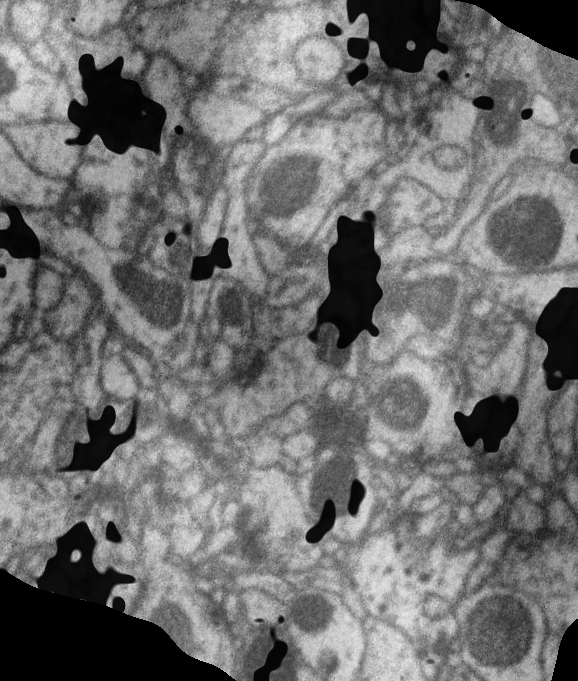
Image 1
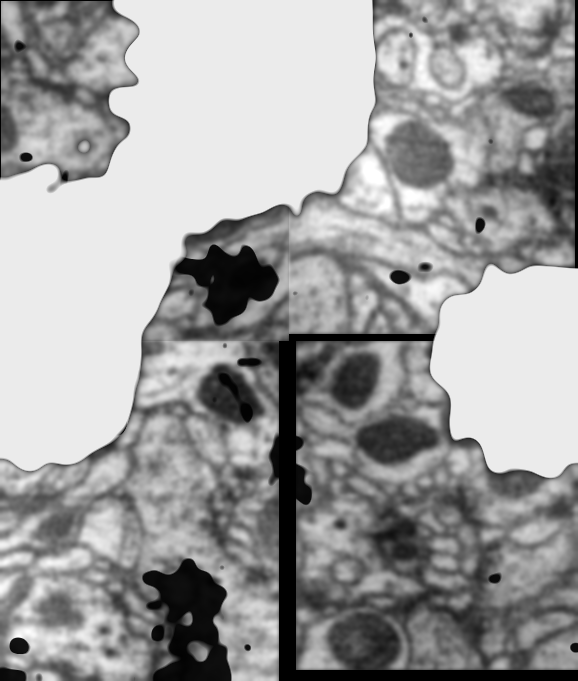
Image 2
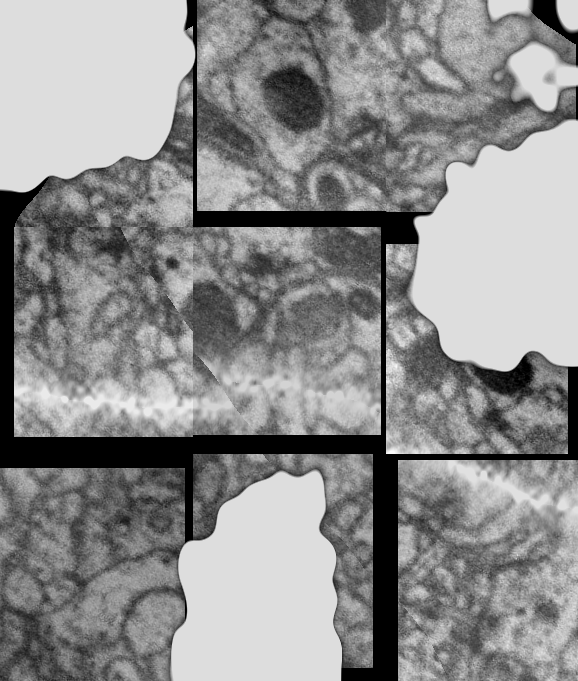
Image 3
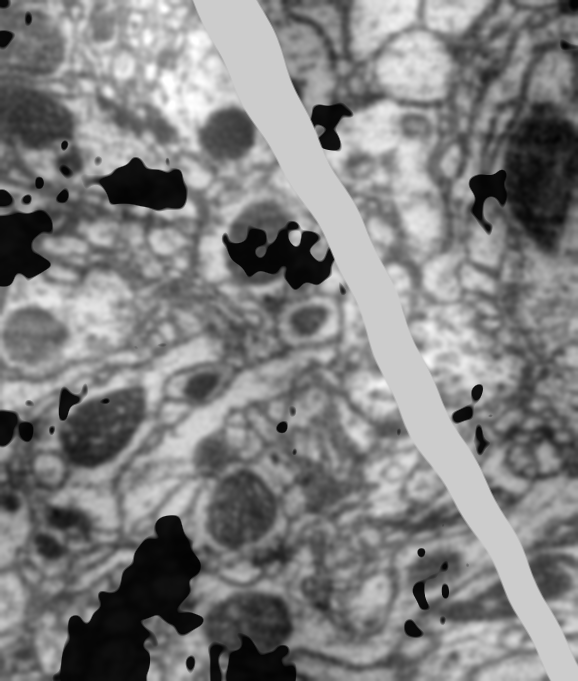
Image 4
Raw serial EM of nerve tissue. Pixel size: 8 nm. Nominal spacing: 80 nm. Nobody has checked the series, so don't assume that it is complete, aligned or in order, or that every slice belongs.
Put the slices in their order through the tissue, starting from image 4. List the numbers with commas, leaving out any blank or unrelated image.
4, 2, 1, 3

